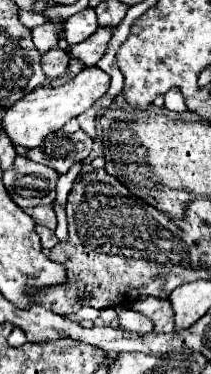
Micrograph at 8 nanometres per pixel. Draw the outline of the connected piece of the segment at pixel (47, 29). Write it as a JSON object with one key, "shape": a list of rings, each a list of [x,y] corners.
{"shape":[[[64,21],[46,23],[32,29],[32,39],[34,39],[34,45],[38,47],[38,51],[46,53],[48,49],[58,45],[58,39],[62,33],[64,33]]]}

